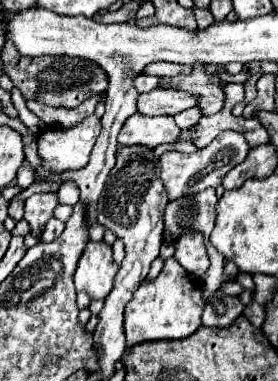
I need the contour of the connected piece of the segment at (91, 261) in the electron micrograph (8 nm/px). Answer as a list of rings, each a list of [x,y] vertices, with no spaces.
[[[88,241],[74,273],[76,291],[88,293],[90,299],[106,299],[114,287],[116,273],[118,265],[112,259],[112,247]]]

